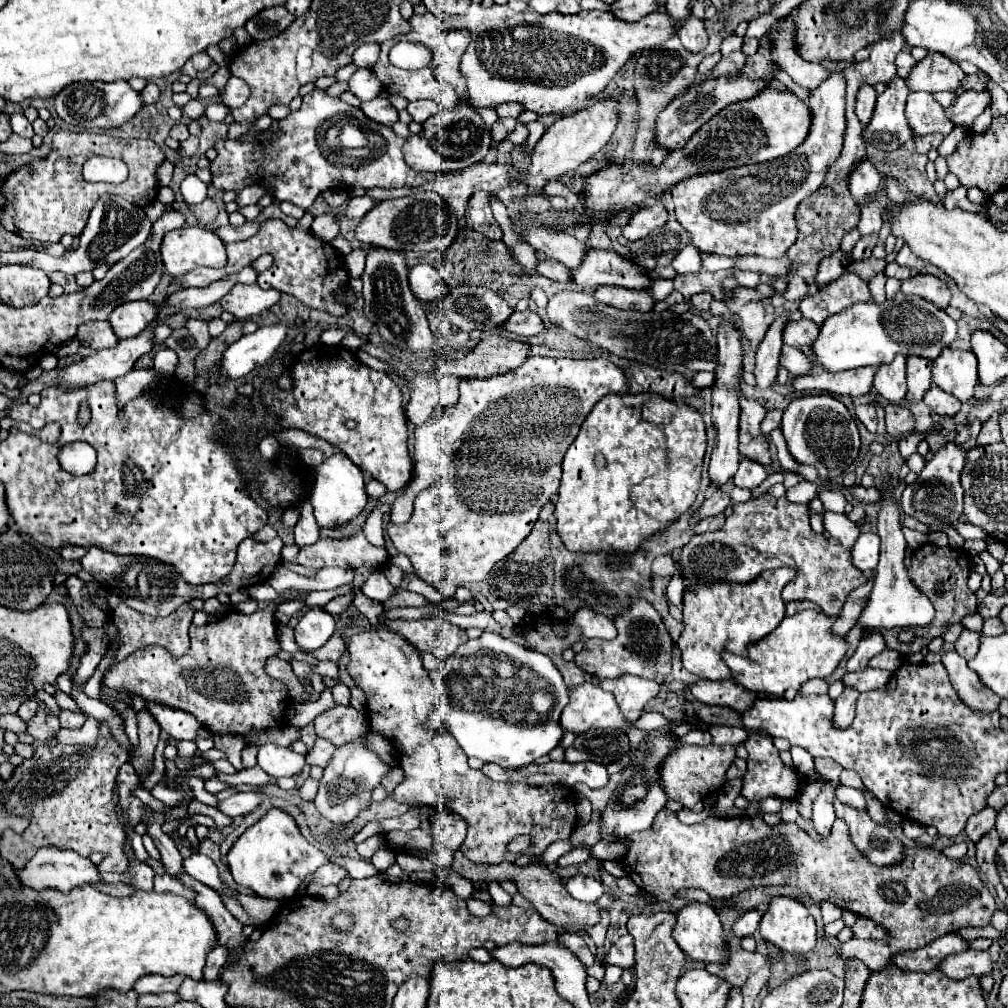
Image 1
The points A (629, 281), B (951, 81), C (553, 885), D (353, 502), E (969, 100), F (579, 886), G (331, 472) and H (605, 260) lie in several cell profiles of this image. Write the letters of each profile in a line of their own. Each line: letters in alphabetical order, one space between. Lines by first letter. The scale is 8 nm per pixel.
A H
B
C
D G
E
F

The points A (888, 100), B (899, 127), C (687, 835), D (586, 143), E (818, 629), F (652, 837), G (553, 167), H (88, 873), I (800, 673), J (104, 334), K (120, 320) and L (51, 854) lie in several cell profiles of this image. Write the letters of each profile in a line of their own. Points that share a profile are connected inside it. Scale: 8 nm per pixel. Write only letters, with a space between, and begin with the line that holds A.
A B
C F
D G
E I
H L
J
K

